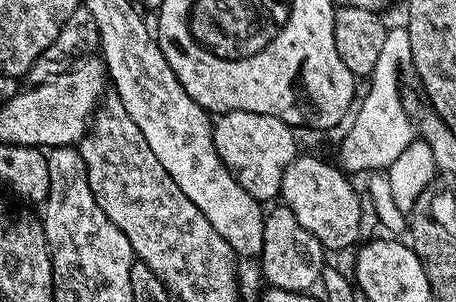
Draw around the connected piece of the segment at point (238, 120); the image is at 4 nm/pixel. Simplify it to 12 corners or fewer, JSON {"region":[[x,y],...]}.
{"region":[[227,112],[214,145],[259,202],[300,155],[280,118]]}

